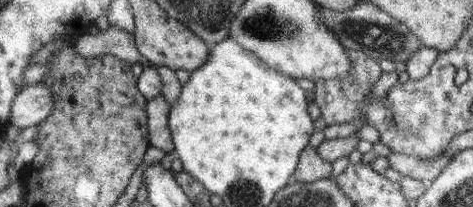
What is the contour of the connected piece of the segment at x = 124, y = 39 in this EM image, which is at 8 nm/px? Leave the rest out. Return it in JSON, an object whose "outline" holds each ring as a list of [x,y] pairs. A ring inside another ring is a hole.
{"outline":[[[109,27],[97,35],[85,33],[79,37],[75,45],[76,53],[84,59],[94,59],[98,55],[110,54],[122,59],[130,66],[132,63],[141,63],[142,67],[147,68],[151,63],[132,47],[132,37],[130,33],[126,33],[118,27]]]}

